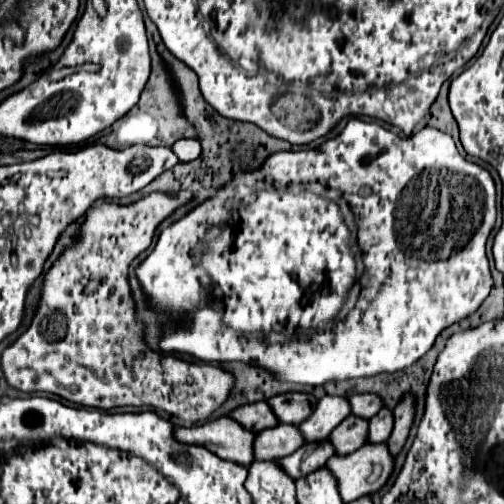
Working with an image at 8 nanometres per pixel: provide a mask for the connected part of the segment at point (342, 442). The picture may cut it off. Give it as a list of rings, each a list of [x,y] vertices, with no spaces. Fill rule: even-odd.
[[[349,415],[335,427],[329,435],[331,445],[335,447],[337,455],[349,455],[357,451],[367,441],[367,421],[355,415]]]

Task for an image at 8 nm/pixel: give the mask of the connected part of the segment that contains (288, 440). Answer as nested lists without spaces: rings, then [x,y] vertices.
[[[277,425],[255,435],[253,455],[257,461],[273,461],[291,455],[303,443],[305,441],[295,425]]]

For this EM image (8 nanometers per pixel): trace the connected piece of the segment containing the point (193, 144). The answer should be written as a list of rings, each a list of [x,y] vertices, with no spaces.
[[[179,139],[171,145],[171,149],[175,151],[175,155],[179,157],[181,163],[187,163],[187,161],[193,161],[199,157],[201,153],[201,145],[197,139]]]

